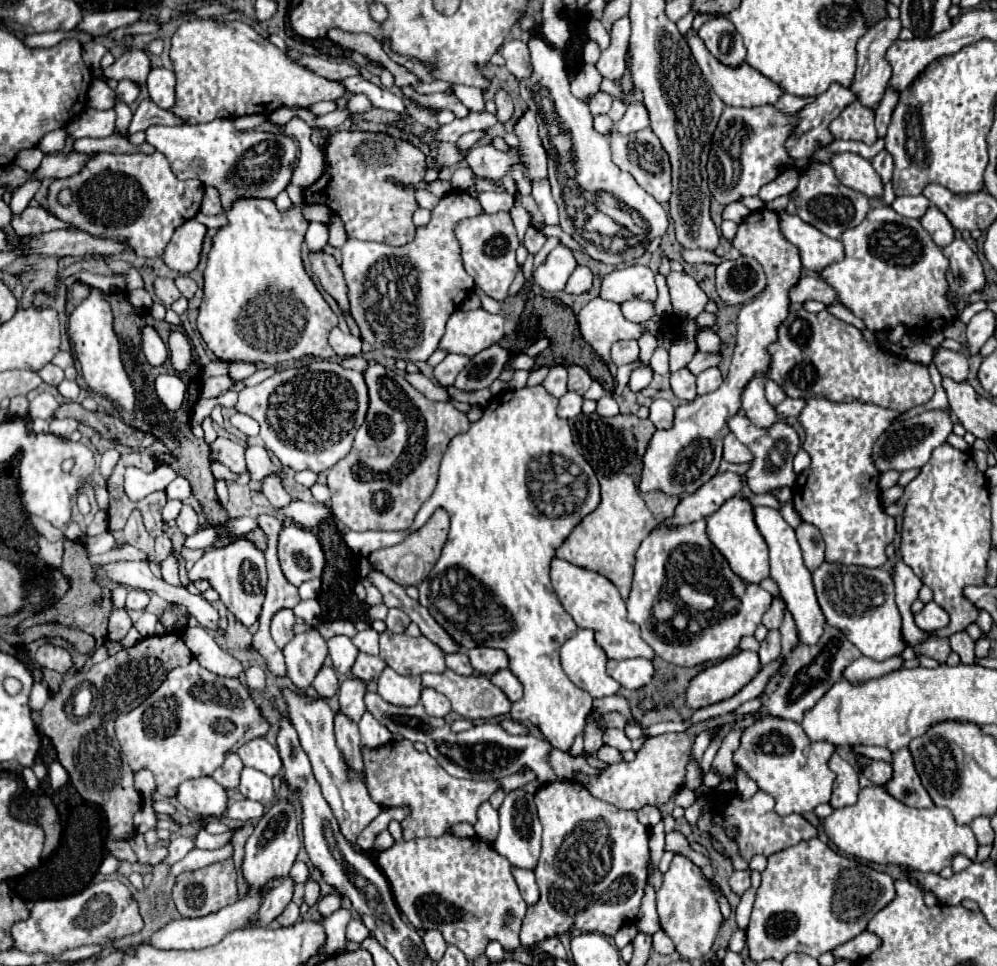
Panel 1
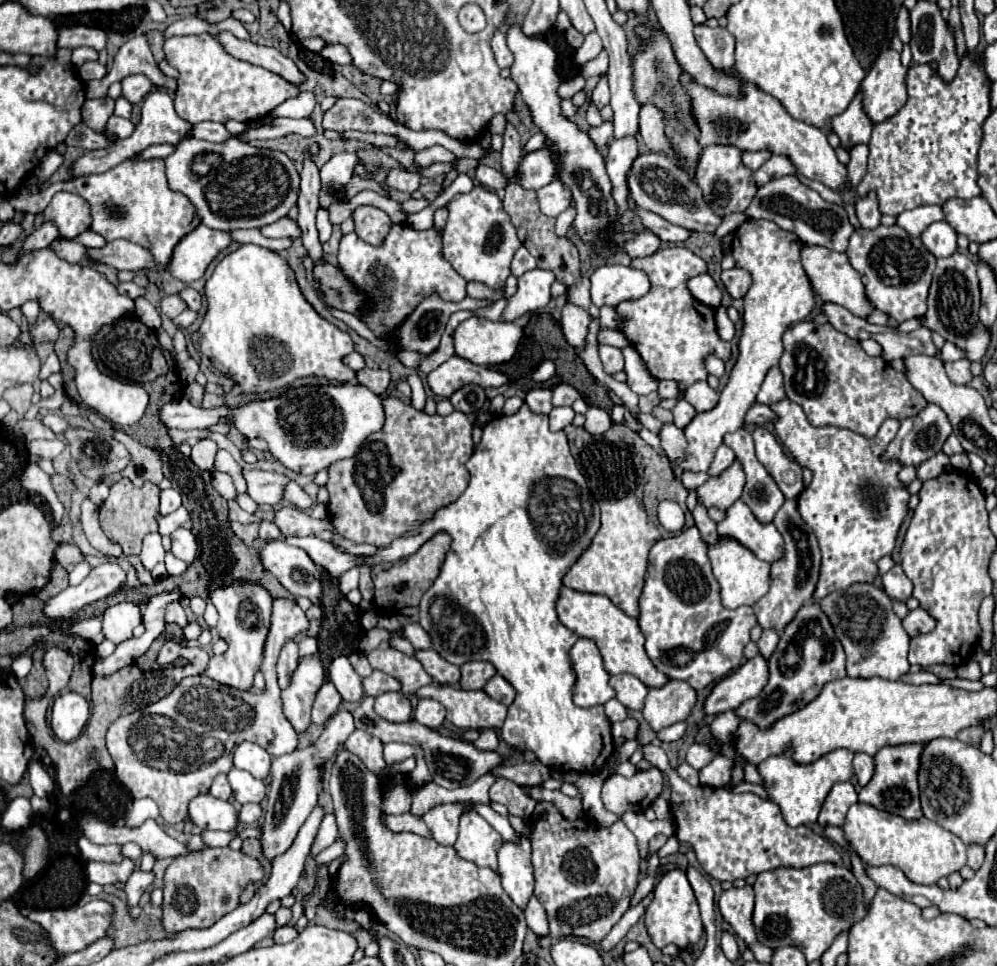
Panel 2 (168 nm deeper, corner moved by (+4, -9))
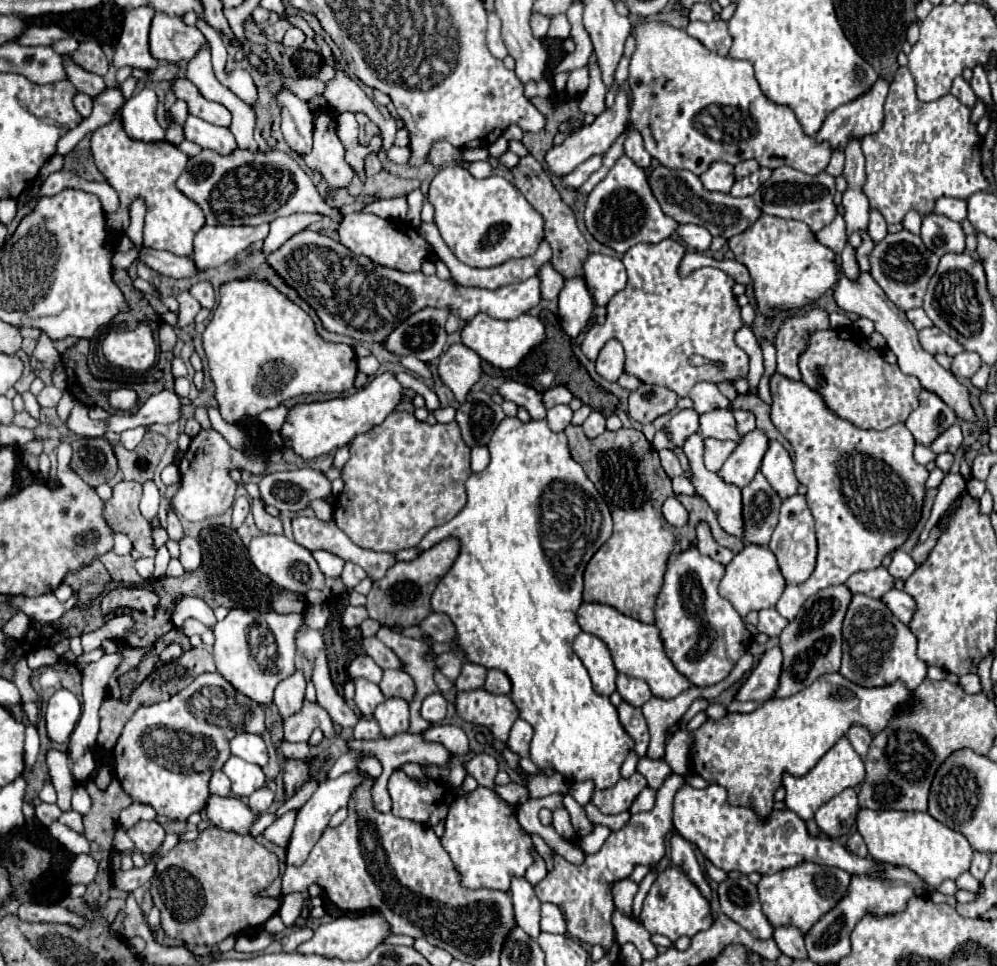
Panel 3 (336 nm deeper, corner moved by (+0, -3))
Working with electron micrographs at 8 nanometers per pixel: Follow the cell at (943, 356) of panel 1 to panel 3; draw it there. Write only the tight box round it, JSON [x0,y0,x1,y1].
[951,351,981,379]

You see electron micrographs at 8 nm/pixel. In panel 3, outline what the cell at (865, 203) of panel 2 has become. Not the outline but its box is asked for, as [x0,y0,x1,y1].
[869,209,887,243]

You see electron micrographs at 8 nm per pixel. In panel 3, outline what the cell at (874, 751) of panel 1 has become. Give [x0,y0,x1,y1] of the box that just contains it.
[783,737,865,819]

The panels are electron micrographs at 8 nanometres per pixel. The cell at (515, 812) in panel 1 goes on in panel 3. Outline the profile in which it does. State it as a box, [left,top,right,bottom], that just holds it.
[511,879,541,939]

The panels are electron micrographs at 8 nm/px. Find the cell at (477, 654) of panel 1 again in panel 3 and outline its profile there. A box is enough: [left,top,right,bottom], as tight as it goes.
[455,661,487,691]

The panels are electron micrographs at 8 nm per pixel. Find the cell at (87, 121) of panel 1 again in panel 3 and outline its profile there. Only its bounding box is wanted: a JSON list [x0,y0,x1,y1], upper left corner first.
[121,89,166,142]

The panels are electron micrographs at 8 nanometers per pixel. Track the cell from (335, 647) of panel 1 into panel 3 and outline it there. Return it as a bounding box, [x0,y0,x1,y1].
[353,679,385,715]

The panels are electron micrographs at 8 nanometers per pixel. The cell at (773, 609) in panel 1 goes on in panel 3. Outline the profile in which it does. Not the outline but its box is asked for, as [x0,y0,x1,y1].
[769,495,817,585]

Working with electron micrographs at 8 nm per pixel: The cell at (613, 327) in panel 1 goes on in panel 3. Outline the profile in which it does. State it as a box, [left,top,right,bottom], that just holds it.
[559,277,593,337]

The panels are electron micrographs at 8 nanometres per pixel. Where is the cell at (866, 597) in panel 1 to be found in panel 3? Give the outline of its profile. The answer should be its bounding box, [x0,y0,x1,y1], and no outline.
[839,593,927,689]

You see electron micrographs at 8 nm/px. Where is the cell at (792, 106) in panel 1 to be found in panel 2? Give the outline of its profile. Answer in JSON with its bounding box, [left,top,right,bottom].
[743,151,771,171]

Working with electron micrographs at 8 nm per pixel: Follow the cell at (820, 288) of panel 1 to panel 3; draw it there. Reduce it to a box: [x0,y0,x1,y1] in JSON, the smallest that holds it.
[919,327,963,357]

